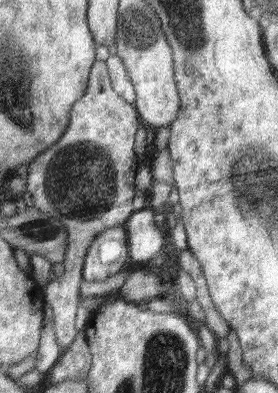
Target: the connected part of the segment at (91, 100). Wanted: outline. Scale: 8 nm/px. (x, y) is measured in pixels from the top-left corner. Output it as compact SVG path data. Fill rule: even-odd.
M98 60L91 74L91 84L87 94L73 109L72 122L64 137L51 148L39 156L29 166L27 178L28 190L33 196L33 204L42 211L59 217L70 231L71 247L64 263L66 272L61 278L52 278L45 287L46 302L56 311L57 336L61 346L67 351L77 340L80 331L77 330L77 314L81 306L81 286L85 282L86 262L89 250L102 233L108 229L126 226L129 219L138 211L135 208L137 192L137 172L139 172L139 154L136 149L138 132L145 122L137 105L129 102L117 92L113 85L108 61Z

